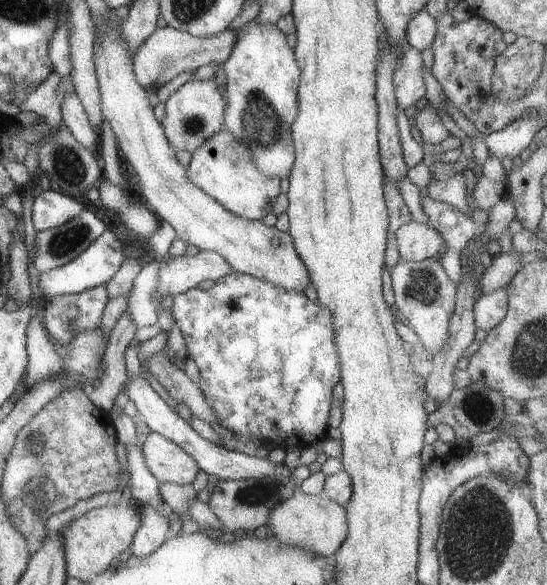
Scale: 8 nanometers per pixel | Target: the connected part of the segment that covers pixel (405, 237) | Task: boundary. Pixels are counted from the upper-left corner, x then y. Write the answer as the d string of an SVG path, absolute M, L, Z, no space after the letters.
M410 220L396 232L400 256L410 261L441 257L444 238L429 223Z

